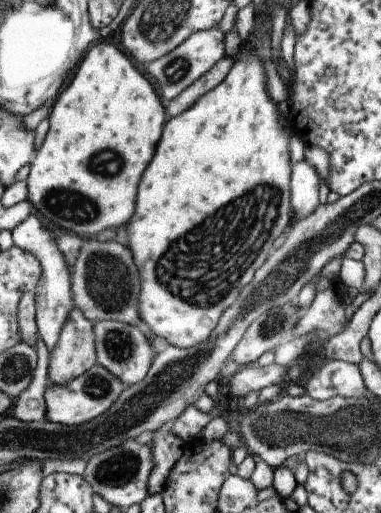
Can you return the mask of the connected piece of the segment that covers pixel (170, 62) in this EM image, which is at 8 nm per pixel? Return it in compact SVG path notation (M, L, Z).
M211 29L211 31L201 31L201 33L193 33L189 35L189 39L185 39L177 49L169 51L167 55L159 57L157 61L145 65L147 75L151 75L151 79L155 79L155 83L159 85L161 91L161 101L169 103L171 99L175 99L181 91L185 91L191 83L195 83L201 75L205 75L219 59L223 59L223 37L225 33L221 33L219 29Z

